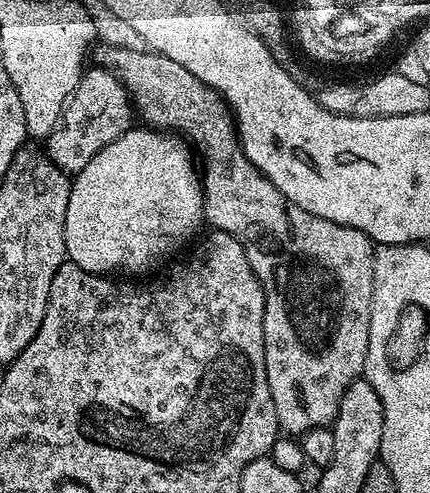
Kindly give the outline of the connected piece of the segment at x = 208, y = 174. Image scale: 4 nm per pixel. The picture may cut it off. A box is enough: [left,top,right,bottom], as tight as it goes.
[93,46,376,436]

